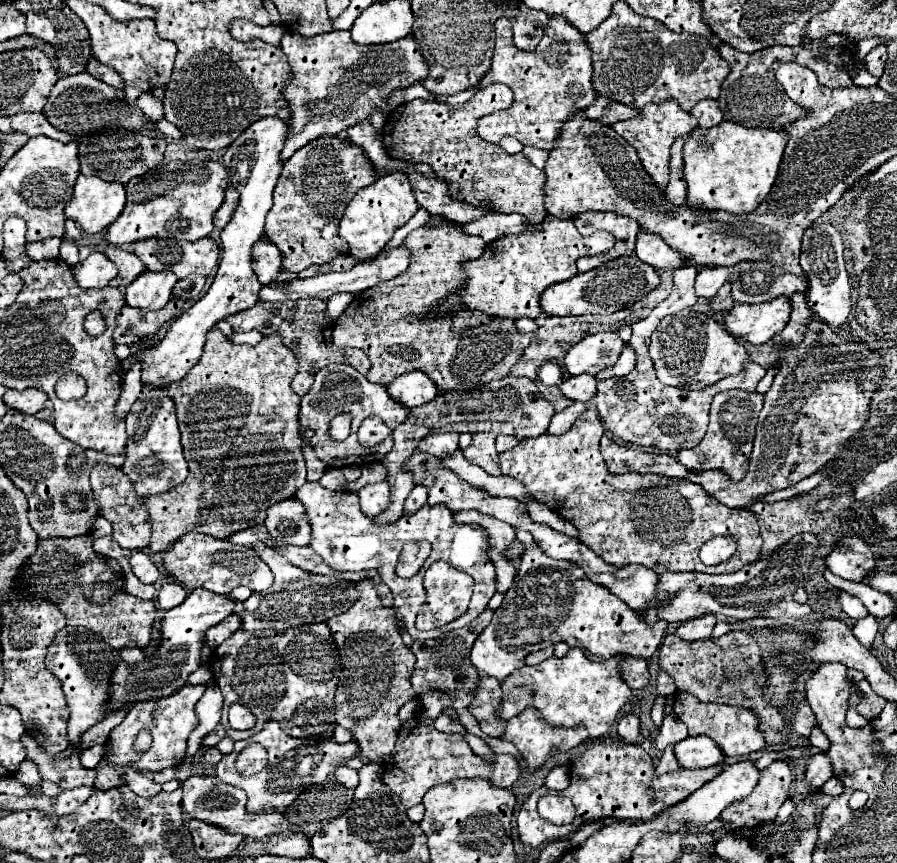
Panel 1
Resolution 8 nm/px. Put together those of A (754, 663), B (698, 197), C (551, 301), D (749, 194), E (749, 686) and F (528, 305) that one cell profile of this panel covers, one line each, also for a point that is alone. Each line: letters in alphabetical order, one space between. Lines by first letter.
A E
B D
C
F

